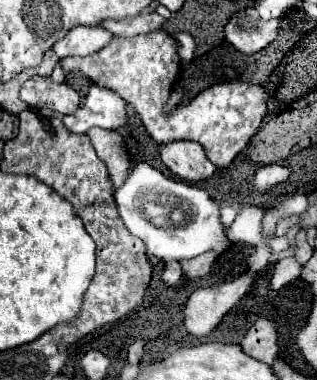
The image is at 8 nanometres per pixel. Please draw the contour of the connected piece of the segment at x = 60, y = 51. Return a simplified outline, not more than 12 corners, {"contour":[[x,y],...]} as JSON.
{"contour":[[74,27],[54,45],[64,59],[92,55],[110,43],[102,27]]}

